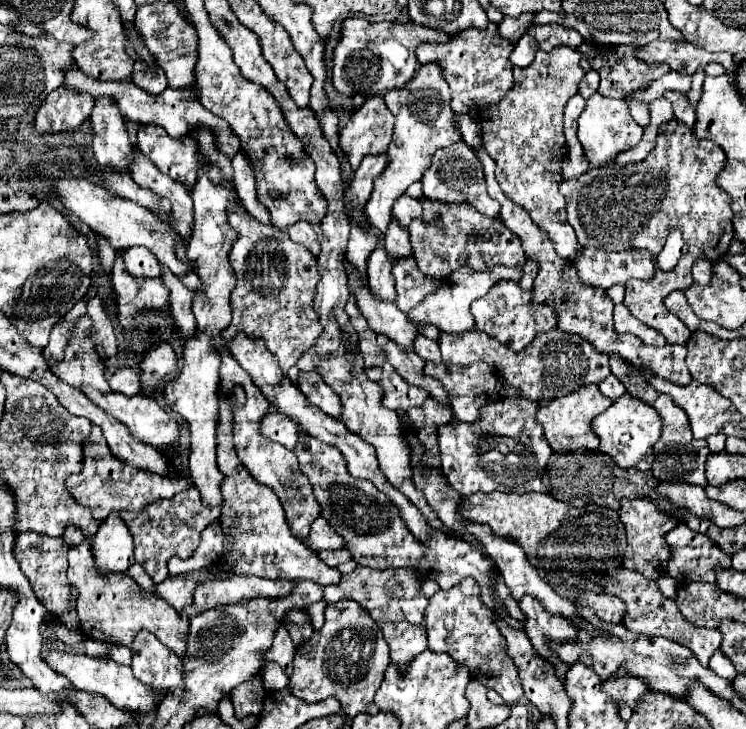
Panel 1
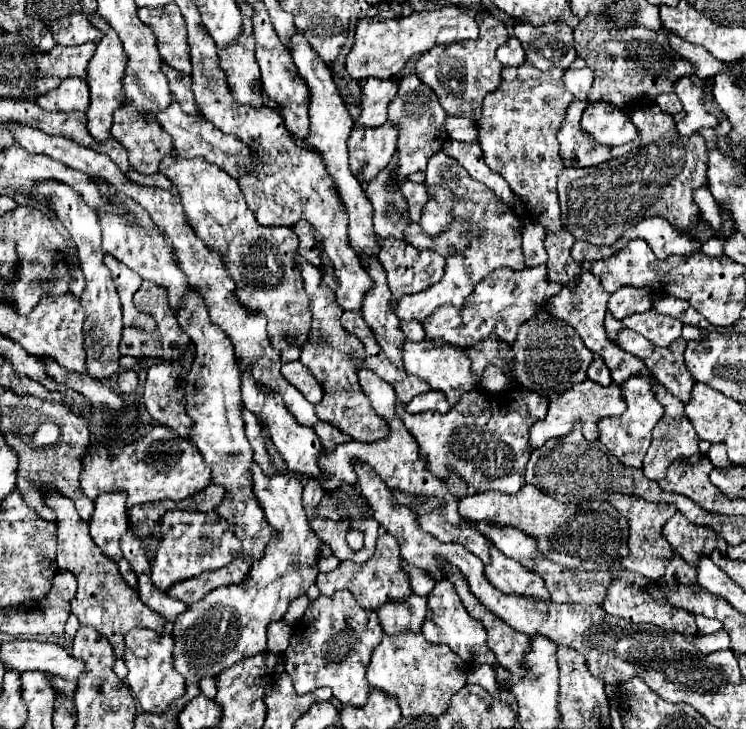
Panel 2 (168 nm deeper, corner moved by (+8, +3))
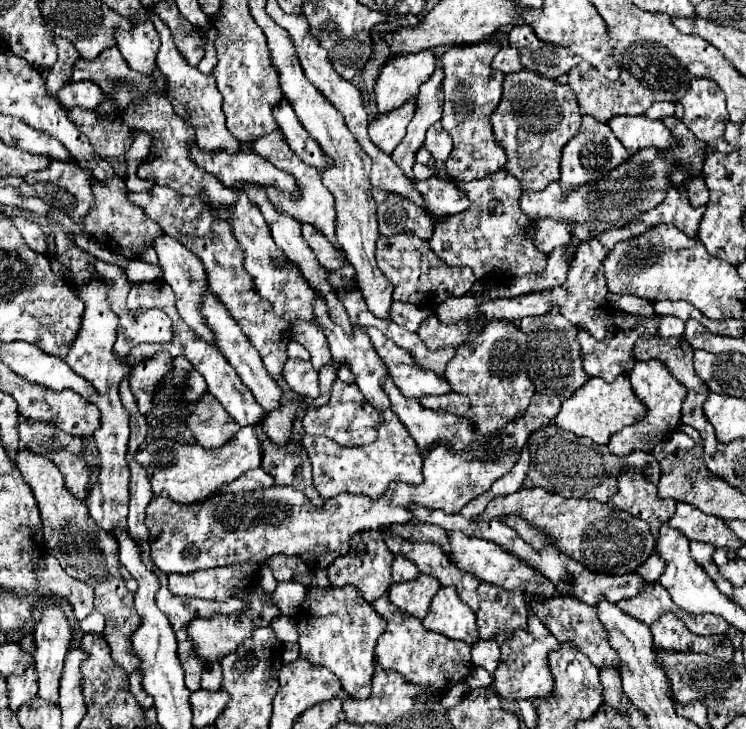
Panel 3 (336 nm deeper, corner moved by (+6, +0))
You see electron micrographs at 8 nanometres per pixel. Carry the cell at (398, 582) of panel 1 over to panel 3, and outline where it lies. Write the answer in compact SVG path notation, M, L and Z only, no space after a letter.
M366 529L366 531L362 533L362 541L364 541L364 545L366 545L366 553L362 555L362 559L360 559L360 555L356 555L354 551L350 551L350 553L344 555L344 557L338 557L338 559L328 567L328 579L330 579L330 585L332 585L332 587L354 585L354 587L360 591L360 595L362 595L368 603L372 603L374 599L378 599L378 597L382 597L384 593L388 593L390 585L394 583L392 577L390 577L390 565L392 565L394 555L388 551L388 547L386 547L386 543L384 543L384 539L382 539L382 533L376 533L376 531Z

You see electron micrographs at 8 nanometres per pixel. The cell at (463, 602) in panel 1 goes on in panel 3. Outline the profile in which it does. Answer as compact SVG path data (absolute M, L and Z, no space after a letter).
M440 587L436 597L432 599L432 605L428 609L428 615L424 617L424 627L432 629L436 633L444 633L446 637L466 641L468 645L474 645L480 641L476 631L476 617L468 605L464 605L452 587Z

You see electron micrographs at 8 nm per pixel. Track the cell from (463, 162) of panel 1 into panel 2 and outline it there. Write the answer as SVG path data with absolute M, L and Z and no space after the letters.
M438 150L438 154L430 156L428 168L426 168L426 186L430 186L430 198L422 210L420 226L426 234L434 236L440 234L452 220L468 220L472 226L476 226L476 232L472 234L472 244L456 256L446 258L446 270L438 284L416 292L406 294L398 300L396 316L402 322L424 322L438 306L452 304L462 306L462 302L468 298L468 294L474 290L474 286L486 278L494 268L498 266L510 266L512 270L524 268L524 254L522 254L522 222L514 216L514 212L500 202L492 190L488 190L482 182L474 180L466 168L446 152Z

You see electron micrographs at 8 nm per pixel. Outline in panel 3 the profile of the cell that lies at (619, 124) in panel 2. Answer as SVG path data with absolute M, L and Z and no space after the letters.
M614 117L608 121L608 127L626 149L656 147L660 151L672 151L676 147L676 139L662 121L648 117Z

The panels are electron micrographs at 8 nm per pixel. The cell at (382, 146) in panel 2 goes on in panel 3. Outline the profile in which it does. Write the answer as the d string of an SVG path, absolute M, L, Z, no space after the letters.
M410 97L400 109L392 109L392 113L384 113L378 119L374 119L368 127L370 139L384 151L392 153L396 145L404 139L406 127L416 111L416 97Z

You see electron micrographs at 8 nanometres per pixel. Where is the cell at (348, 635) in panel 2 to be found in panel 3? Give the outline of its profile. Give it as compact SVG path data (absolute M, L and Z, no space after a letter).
M354 585L340 589L310 587L300 613L296 615L296 625L300 633L300 657L312 665L328 667L350 697L366 699L370 695L374 673L374 647L386 625L384 619L356 593Z

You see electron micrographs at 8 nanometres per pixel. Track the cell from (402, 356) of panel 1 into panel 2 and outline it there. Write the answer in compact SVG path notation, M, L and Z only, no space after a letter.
M364 258L362 266L366 266L366 272L374 280L374 288L366 294L366 300L362 304L362 316L370 330L376 336L376 342L388 356L388 360L402 370L402 342L404 334L400 330L398 316L390 310L390 290L386 286L386 274L378 260Z

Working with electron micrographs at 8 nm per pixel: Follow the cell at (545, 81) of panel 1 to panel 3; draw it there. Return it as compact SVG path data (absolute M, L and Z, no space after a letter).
M522 69L518 73L508 73L504 77L504 93L502 93L502 101L498 109L492 113L492 129L494 129L496 141L504 147L508 155L506 171L520 181L524 191L542 191L552 181L560 179L562 147L580 131L580 121L582 121L582 115L576 103L576 95L568 85L560 85L528 69Z

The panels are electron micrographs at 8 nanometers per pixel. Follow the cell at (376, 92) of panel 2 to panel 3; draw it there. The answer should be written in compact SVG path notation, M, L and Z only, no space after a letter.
M432 51L402 53L390 59L376 81L376 103L380 113L388 113L400 107L408 97L416 95L416 89L432 77L436 69L436 55Z

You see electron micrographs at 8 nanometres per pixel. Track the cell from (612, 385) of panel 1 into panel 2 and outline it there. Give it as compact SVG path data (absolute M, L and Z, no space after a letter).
M594 356L594 362L588 368L588 378L600 386L610 386L612 378L610 378L610 370L606 368L606 364L602 362L600 356Z

